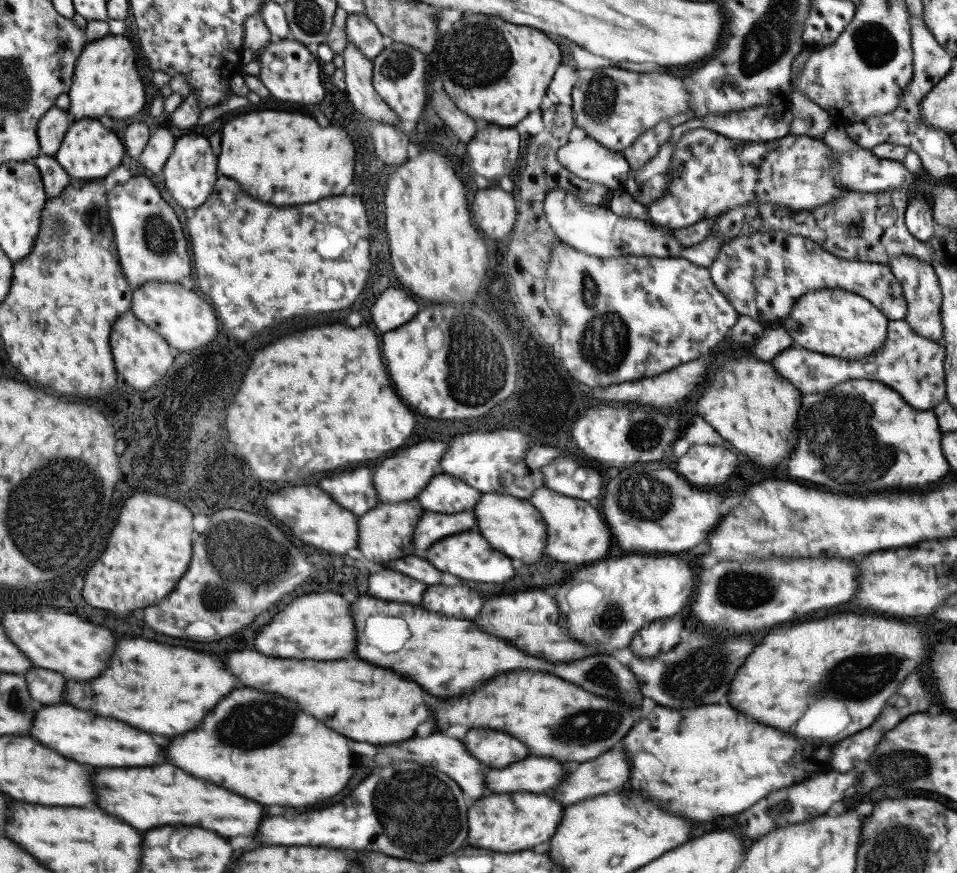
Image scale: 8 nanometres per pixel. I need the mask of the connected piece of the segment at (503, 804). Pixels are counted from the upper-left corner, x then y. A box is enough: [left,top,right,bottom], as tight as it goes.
[467,794,561,852]

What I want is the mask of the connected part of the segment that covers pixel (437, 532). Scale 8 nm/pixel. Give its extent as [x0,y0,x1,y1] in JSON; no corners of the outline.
[413,511,475,556]

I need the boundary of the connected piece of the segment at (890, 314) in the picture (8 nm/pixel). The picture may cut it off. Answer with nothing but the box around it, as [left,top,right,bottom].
[706,232,906,324]

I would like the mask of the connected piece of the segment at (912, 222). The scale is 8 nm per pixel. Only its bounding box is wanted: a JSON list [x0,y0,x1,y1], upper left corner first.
[904,196,935,243]

